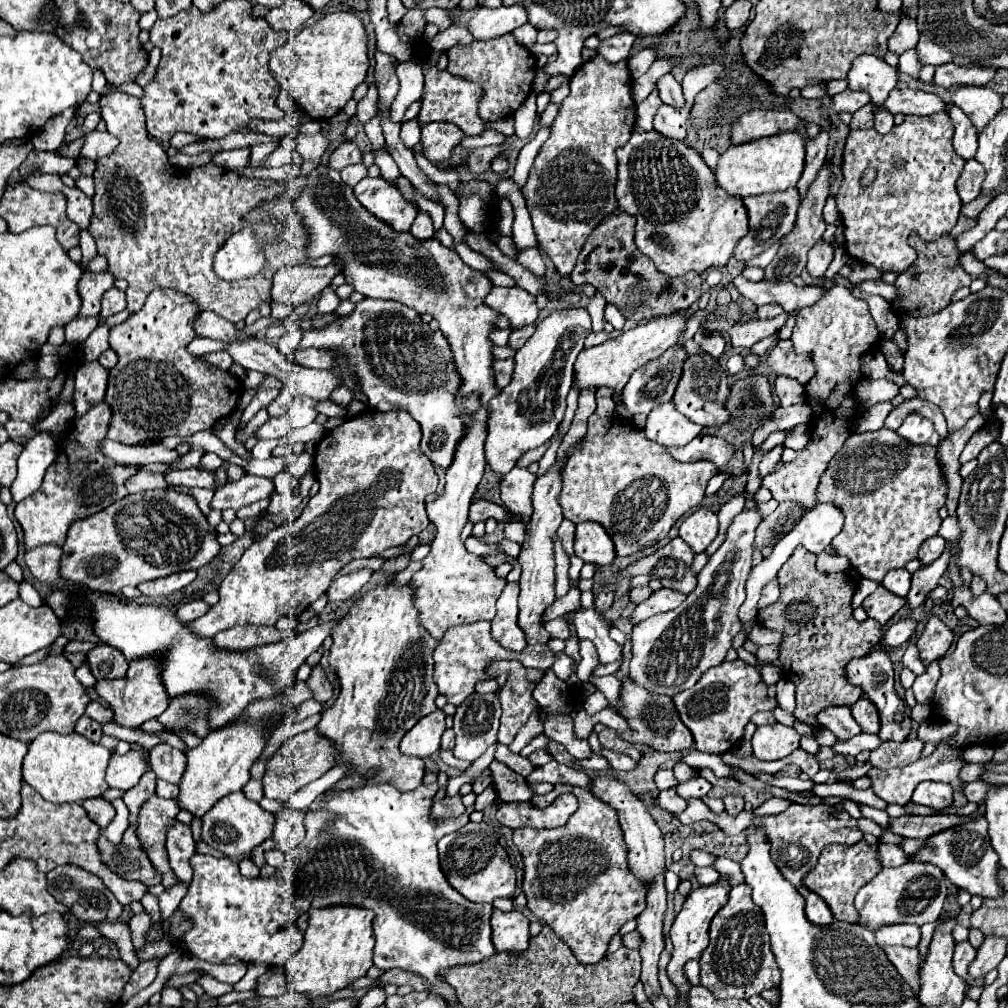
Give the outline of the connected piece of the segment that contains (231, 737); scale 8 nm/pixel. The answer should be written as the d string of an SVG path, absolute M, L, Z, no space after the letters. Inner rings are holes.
M296 681L296 685L288 691L288 697L276 697L276 701L268 699L268 701L254 701L252 705L248 705L248 717L240 719L236 725L224 727L220 731L208 733L208 737L194 749L190 749L188 755L188 763L186 763L186 771L184 777L180 779L180 795L176 797L176 803L182 811L190 811L194 817L202 817L204 813L210 811L210 807L220 801L224 795L240 791L248 779L250 779L250 767L254 765L254 761L260 757L270 733L264 733L264 719L266 713L278 713L284 709L286 703L304 703L312 697L312 691L308 689L308 685L304 681Z

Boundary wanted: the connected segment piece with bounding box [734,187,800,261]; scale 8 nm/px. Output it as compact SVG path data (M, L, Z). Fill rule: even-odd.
M792 187L792 189L786 189L782 193L744 197L742 201L744 201L744 207L748 211L748 233L738 241L738 245L734 249L734 257L738 261L748 261L748 259L760 255L762 251L766 251L768 247L772 247L778 239L782 239L794 227L796 211L800 205L800 195L798 195L798 189Z

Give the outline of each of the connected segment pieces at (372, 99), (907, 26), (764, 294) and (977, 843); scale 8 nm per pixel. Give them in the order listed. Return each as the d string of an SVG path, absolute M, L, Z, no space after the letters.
M372 83L366 97L358 103L358 109L356 109L356 121L358 123L368 123L374 115L376 115L376 99L378 99L378 91L376 91L376 85Z
M900 15L894 37L888 41L888 49L900 57L900 53L914 49L918 41L918 29L916 29L916 19L910 19L906 15Z
M744 275L734 277L734 285L738 293L750 299L752 303L756 305L778 303L788 313L796 311L796 307L798 309L810 307L824 295L822 287L796 287L794 283L768 283L768 281L752 283Z
M976 817L970 823L958 825L954 829L948 829L948 831L942 831L938 835L930 837L928 845L920 853L910 857L910 861L926 861L926 863L940 867L954 885L958 885L960 889L966 889L970 895L1000 897L1000 893L1004 893L1004 889L1000 889L1000 881L998 881L1000 863L998 863L996 851L992 849L990 841L988 841L984 817Z

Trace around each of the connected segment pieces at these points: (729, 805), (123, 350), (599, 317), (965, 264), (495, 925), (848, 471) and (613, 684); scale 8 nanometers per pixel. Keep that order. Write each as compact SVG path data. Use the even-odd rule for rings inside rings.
M727 795L723 798L725 810L730 815L737 815L744 809L744 800L741 795Z
M154 289L138 313L132 313L124 323L114 325L110 329L108 343L110 349L116 351L118 363L110 371L106 391L106 403L112 409L108 439L120 441L124 445L136 445L160 439L162 435L158 435L158 431L164 431L164 437L188 437L202 429L210 429L218 419L228 417L236 409L236 401L242 395L242 383L228 371L216 369L216 365L208 365L208 361L204 361L202 357L188 353L188 343L196 337L194 321L198 313L200 311L196 309L196 303L188 295L182 295L172 289Z
M596 291L596 295L588 303L588 313L592 319L592 331L602 331L604 307L606 307L606 299L604 299L604 295L600 295L600 291Z
M970 251L961 255L959 263L971 276L978 276L985 273L984 269L987 268L983 262L978 261Z
M494 909L492 913L492 943L496 953L512 953L520 955L528 949L530 933L528 933L528 917L520 911L502 913Z
M882 427L882 429L874 431L874 433L852 433L852 435L848 437L848 441L844 443L844 447L840 449L840 453L830 461L830 465L828 465L828 469L824 471L824 475L822 475L822 479L820 479L820 485L818 485L818 501L820 501L820 503L832 503L832 505L836 505L836 507L844 513L844 517L846 517L842 531L838 533L838 537L832 539L832 549L836 551L836 555L848 557L848 559L850 559L850 565L852 565L864 579L872 579L872 581L876 581L876 583L882 583L884 575L886 575L890 569L900 569L900 567L904 567L908 561L916 559L920 545L922 545L928 537L932 537L932 535L938 533L940 523L942 523L942 519L938 517L938 509L946 505L946 493L948 493L948 481L946 481L946 477L944 477L944 473L942 473L942 469L940 469L940 461L936 461L936 447L932 447L932 445L912 445L910 441L904 441L904 437L898 437L896 431L886 429L886 427Z
M593 674L589 678L596 689L601 691L608 700L610 706L618 708L621 705L620 693L622 684L615 675L606 675L602 677L595 677Z

